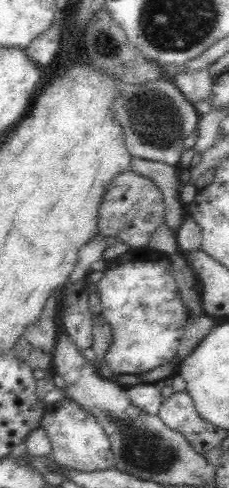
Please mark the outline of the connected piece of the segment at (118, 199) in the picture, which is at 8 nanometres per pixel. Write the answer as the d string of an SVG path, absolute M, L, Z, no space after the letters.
M132 169L122 172L110 184L100 204L98 232L105 237L114 236L129 248L146 247L152 234L164 221L166 203L160 189L148 178L136 174Z

